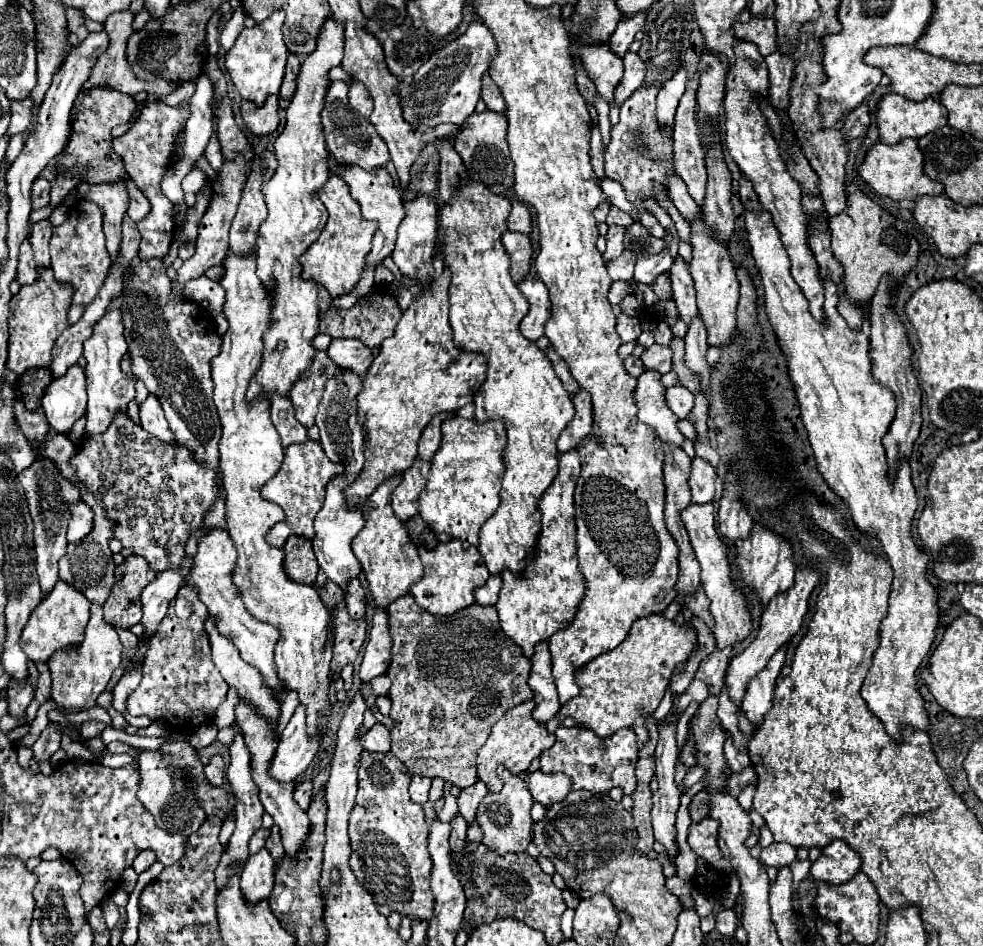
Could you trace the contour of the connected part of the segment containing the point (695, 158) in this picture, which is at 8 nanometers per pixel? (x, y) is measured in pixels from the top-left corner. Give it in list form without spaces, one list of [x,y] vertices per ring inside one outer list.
[[[687,87],[679,101],[673,125],[673,159],[679,177],[683,177],[693,201],[703,207],[707,187],[707,167],[701,139],[695,123],[695,91]]]

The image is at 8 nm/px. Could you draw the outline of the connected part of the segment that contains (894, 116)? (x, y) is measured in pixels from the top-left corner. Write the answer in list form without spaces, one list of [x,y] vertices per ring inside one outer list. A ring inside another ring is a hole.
[[[889,93],[879,101],[879,111],[877,111],[877,123],[879,123],[879,133],[881,133],[881,143],[895,145],[907,137],[919,139],[927,133],[935,133],[943,125],[947,125],[947,109],[943,103],[937,99],[929,97],[925,101],[911,101],[907,97],[899,97],[897,93]]]

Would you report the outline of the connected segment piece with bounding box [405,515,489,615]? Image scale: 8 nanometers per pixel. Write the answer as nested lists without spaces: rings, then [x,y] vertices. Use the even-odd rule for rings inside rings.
[[[419,515],[409,519],[405,523],[405,527],[407,527],[411,541],[417,547],[423,547],[423,549],[419,549],[419,557],[423,561],[425,573],[419,579],[419,583],[411,585],[411,595],[415,597],[415,601],[433,615],[451,615],[451,613],[475,603],[473,591],[477,587],[481,587],[483,581],[487,581],[487,577],[489,577],[487,565],[485,565],[481,553],[477,551],[477,547],[463,549],[461,541],[455,541],[455,539],[439,545],[437,535],[431,529],[427,529],[427,525],[423,525],[423,519]],[[427,549],[433,549],[433,551],[427,551]]]

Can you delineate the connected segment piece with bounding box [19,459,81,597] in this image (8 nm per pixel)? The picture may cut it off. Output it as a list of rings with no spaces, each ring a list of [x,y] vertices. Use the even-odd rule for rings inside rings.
[[[51,459],[35,461],[29,469],[25,469],[19,475],[21,485],[25,487],[25,497],[29,503],[29,511],[35,523],[35,563],[37,563],[37,575],[41,585],[41,597],[45,597],[53,587],[57,577],[57,561],[63,557],[67,547],[67,523],[69,523],[69,505],[81,501],[79,489],[73,487],[69,481],[65,481],[57,469],[57,465]]]

